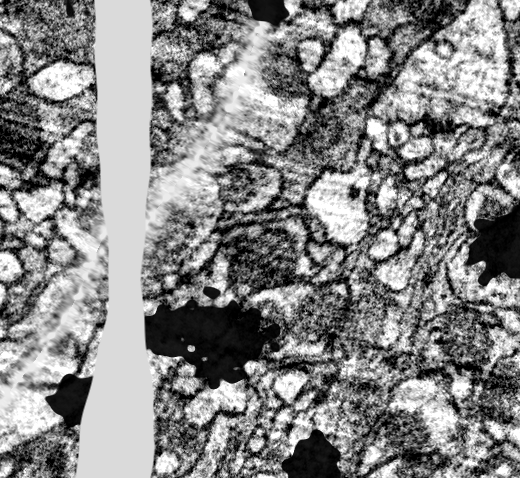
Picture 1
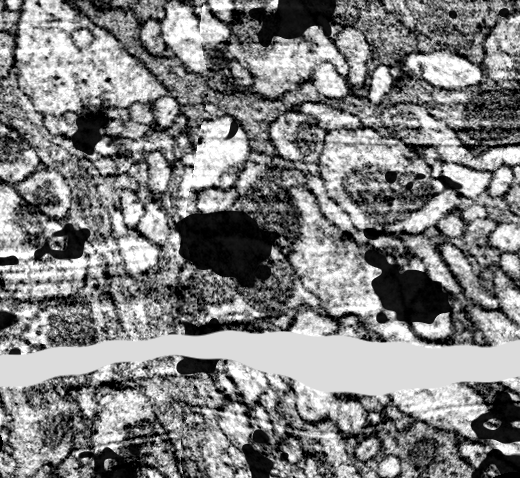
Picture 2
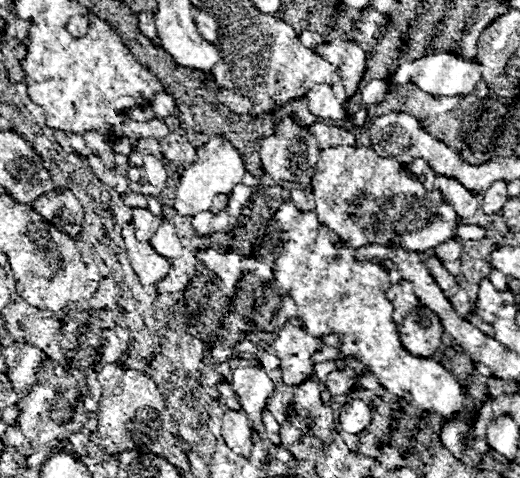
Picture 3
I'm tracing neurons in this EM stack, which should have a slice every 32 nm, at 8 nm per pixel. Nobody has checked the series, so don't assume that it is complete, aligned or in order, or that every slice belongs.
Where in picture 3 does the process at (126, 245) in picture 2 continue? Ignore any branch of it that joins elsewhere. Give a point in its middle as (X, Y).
(150, 268)

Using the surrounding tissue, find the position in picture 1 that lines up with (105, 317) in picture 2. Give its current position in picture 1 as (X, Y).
(430, 324)

